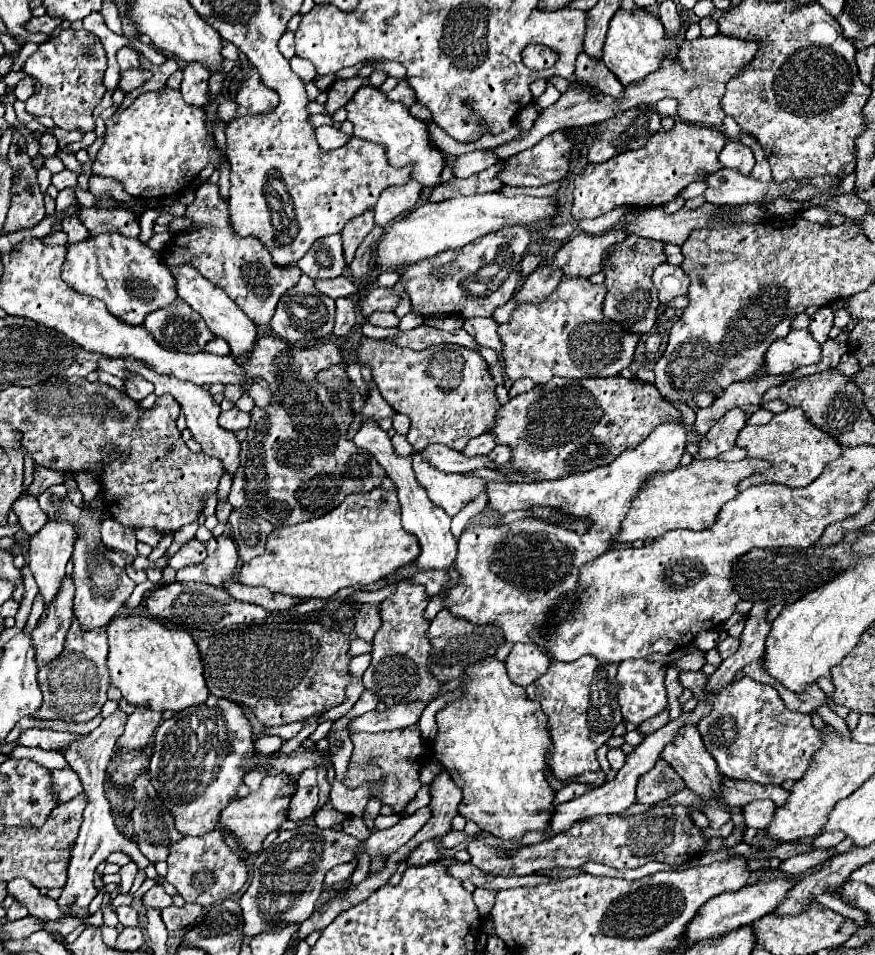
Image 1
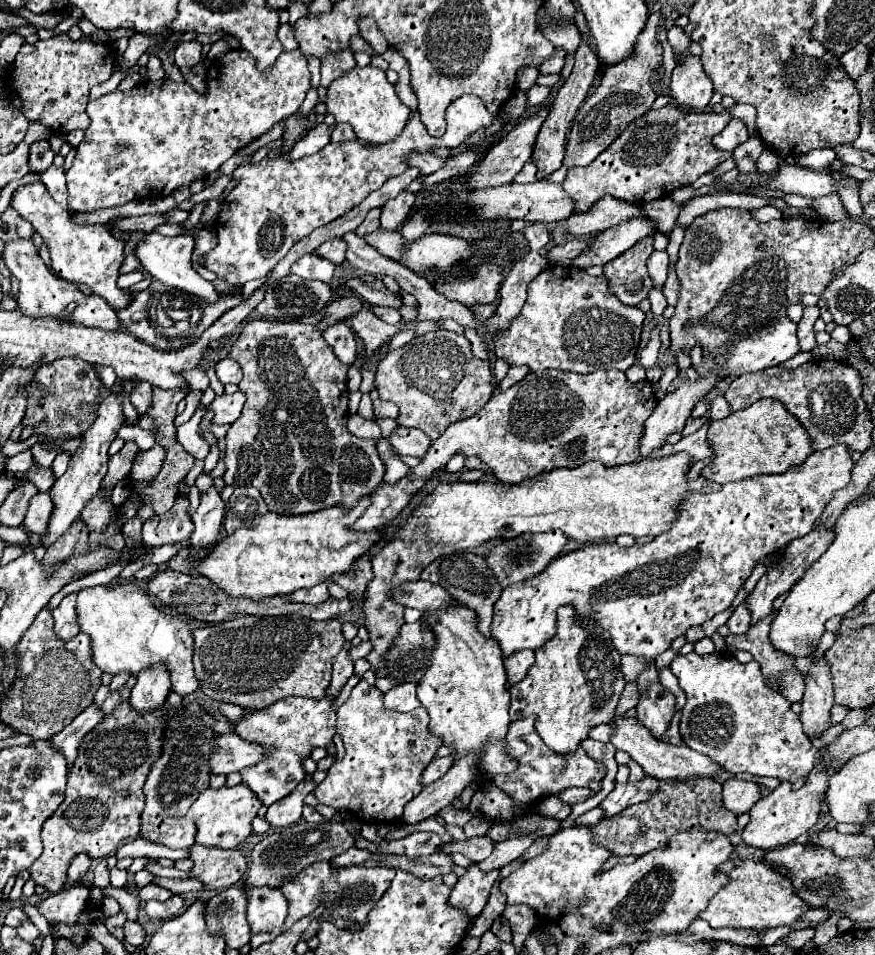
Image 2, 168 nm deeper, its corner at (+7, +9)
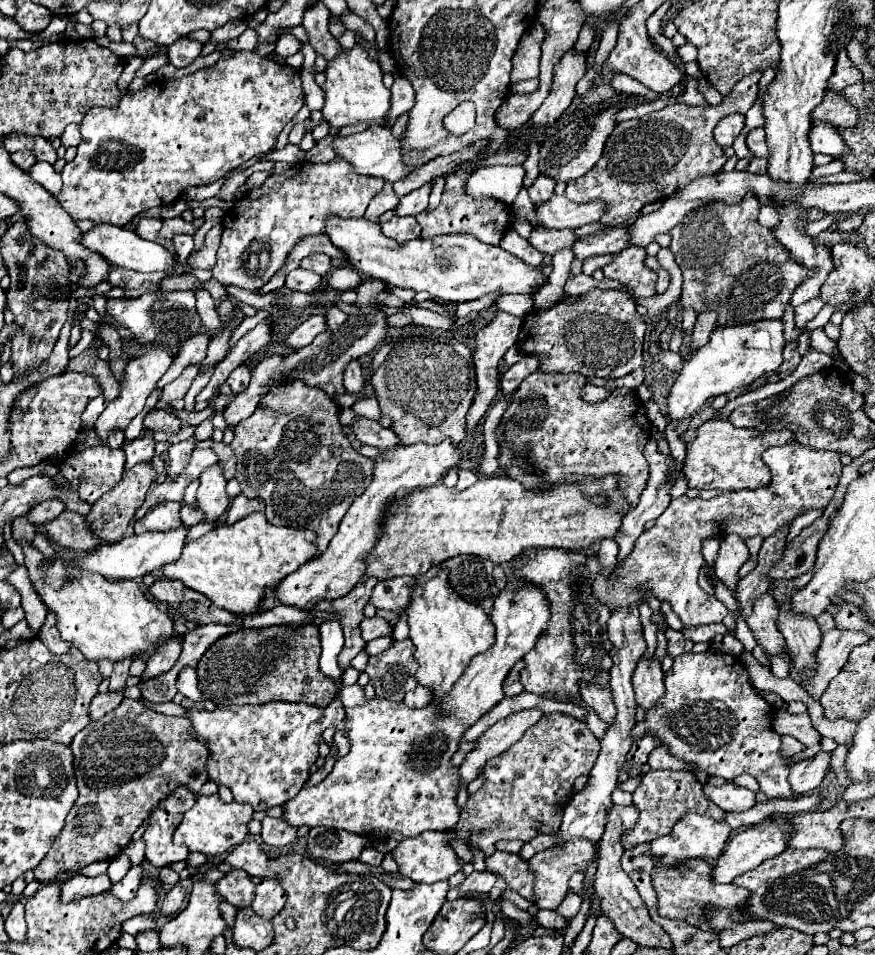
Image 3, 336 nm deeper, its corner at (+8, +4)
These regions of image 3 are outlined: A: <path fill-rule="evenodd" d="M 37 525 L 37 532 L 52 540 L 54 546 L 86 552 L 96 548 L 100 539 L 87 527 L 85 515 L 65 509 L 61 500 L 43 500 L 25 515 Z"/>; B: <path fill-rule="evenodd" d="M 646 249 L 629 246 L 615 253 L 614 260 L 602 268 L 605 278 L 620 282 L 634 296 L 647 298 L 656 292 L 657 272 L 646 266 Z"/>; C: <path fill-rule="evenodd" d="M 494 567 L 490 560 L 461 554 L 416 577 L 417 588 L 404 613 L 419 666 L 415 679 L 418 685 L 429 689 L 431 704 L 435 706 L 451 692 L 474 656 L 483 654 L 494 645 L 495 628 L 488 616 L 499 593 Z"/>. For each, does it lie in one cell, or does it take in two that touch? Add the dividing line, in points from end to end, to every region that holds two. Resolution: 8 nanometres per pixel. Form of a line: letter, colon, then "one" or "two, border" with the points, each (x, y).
A: two, border (65, 509), (55, 518), (37, 526)
B: one
C: two, border (438, 567), (446, 571), (449, 585), (460, 596), (474, 603), (487, 613)

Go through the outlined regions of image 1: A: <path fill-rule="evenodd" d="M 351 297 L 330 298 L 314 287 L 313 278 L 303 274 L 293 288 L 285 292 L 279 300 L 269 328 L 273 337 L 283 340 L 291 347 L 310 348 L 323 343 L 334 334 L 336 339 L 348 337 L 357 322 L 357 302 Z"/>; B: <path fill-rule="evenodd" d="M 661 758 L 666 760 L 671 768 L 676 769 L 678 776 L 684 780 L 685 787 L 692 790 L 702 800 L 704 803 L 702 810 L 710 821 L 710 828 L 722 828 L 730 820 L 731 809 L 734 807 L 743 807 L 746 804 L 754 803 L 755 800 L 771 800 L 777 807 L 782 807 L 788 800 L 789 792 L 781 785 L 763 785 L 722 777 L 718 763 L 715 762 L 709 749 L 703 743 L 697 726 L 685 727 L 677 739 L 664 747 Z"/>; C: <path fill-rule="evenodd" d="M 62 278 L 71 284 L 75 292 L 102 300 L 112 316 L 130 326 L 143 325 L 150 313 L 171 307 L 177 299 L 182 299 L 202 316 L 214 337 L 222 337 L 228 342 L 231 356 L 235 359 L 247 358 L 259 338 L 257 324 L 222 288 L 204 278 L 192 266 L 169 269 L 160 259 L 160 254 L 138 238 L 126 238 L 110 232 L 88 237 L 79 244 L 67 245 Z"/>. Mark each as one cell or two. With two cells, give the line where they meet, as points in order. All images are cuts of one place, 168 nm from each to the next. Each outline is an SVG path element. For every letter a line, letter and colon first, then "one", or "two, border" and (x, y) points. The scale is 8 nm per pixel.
A: two, border (335, 299), (334, 316), (333, 333)
B: two, border (723, 777), (723, 798), (731, 808)
C: two, border (171, 269), (170, 272), (175, 280), (175, 287), (179, 298)

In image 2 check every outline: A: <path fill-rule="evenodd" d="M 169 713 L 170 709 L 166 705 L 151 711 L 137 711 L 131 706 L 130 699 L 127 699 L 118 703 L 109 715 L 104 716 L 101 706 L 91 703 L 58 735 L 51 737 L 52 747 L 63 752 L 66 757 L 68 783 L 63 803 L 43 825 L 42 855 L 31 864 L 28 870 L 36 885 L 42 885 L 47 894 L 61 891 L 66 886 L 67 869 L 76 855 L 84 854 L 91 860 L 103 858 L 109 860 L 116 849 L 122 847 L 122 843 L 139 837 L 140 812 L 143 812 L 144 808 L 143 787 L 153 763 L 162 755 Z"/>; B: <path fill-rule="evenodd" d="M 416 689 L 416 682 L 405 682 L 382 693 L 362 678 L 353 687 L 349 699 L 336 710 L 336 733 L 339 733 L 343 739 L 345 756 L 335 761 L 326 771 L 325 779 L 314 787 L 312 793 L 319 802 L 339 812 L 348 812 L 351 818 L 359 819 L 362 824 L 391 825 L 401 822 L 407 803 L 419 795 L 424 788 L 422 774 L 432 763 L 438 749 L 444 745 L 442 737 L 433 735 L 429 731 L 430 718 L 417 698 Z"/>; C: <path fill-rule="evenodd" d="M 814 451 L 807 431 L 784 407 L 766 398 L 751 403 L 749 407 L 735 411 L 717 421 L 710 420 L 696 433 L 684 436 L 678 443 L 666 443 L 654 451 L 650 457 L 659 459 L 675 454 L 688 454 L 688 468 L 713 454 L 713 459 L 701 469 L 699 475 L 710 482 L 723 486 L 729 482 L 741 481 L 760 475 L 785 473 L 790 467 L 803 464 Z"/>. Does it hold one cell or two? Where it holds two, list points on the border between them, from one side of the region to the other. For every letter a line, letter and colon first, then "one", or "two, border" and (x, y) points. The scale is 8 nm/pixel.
A: two, border (104, 716), (82, 737), (75, 751), (75, 756), (71, 760), (71, 766), (67, 768)
B: two, border (384, 693), (383, 705), (386, 708), (409, 711), (420, 706)
C: two, border (709, 422), (706, 428), (706, 441), (712, 453)

